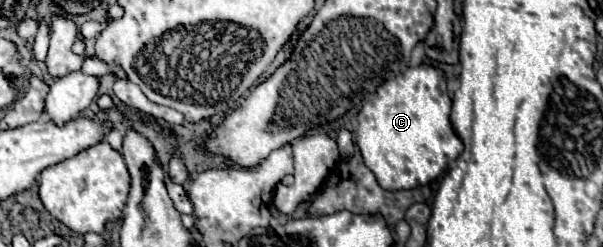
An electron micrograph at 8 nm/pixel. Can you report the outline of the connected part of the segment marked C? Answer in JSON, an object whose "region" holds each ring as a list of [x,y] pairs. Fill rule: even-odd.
{"region":[[[428,63],[388,79],[376,89],[374,99],[364,101],[358,113],[356,145],[382,189],[400,191],[428,185],[444,175],[448,163],[458,159],[464,143],[452,129],[450,105],[444,71]]]}

